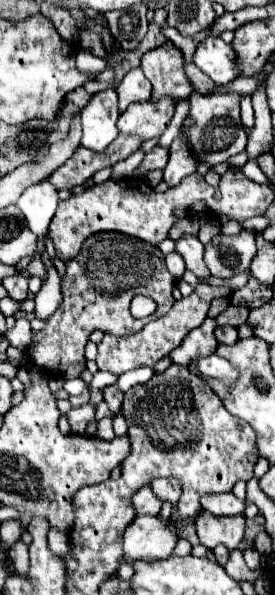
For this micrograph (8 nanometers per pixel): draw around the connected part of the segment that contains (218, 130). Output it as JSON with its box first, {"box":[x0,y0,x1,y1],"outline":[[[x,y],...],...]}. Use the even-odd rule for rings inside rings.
{"box":[181,91,247,165],"outline":[[[193,91],[189,97],[187,119],[191,119],[193,125],[183,127],[181,133],[187,137],[189,151],[199,163],[207,163],[207,165],[223,163],[229,157],[241,153],[247,145],[247,135],[243,131],[241,119],[239,119],[239,95],[235,95],[235,93],[201,95],[201,93]]]}

